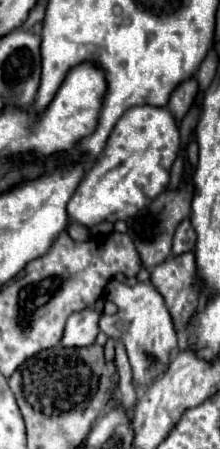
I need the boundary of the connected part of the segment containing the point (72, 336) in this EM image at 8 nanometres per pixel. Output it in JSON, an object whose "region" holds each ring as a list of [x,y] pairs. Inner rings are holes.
{"region":[[[98,300],[96,308],[86,308],[84,312],[76,312],[68,318],[64,336],[62,336],[62,346],[64,348],[82,348],[82,346],[92,346],[98,334],[98,318],[102,314],[104,302]]]}

